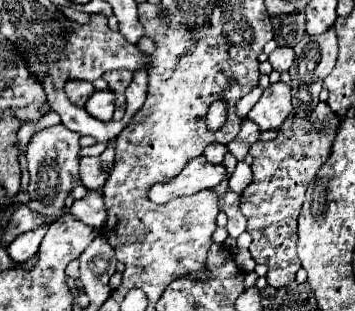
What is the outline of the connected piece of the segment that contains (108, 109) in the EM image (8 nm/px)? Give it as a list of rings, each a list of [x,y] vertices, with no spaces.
[[[105,89],[105,91],[95,91],[85,109],[89,111],[89,115],[93,115],[95,119],[101,119],[101,121],[111,121],[113,119],[113,111],[115,111],[115,93],[111,89]]]

